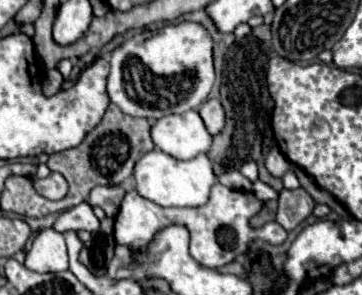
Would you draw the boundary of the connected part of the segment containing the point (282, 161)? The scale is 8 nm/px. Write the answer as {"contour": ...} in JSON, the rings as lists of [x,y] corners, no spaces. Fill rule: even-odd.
{"contour":[[[272,146],[270,148],[270,152],[266,154],[266,158],[264,158],[264,166],[268,168],[268,172],[272,174],[272,176],[284,176],[284,172],[290,168],[290,162],[282,156],[282,152],[280,152],[280,148],[278,146]]]}

